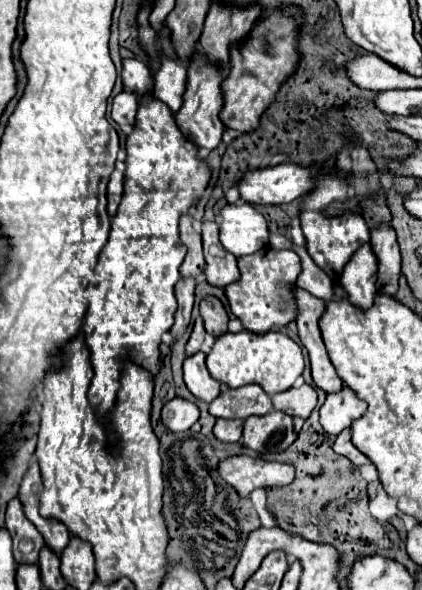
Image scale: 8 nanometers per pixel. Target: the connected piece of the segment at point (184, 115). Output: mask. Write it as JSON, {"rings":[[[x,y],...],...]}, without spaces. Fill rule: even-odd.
{"rings":[[[200,52],[192,56],[188,66],[188,88],[184,92],[184,104],[176,114],[176,124],[182,130],[182,134],[198,148],[214,150],[222,140],[224,124],[218,118],[218,112],[222,108],[222,96],[220,96],[222,80],[224,76],[220,76],[220,72],[212,68],[212,64],[204,64],[204,56],[200,56]]]}

